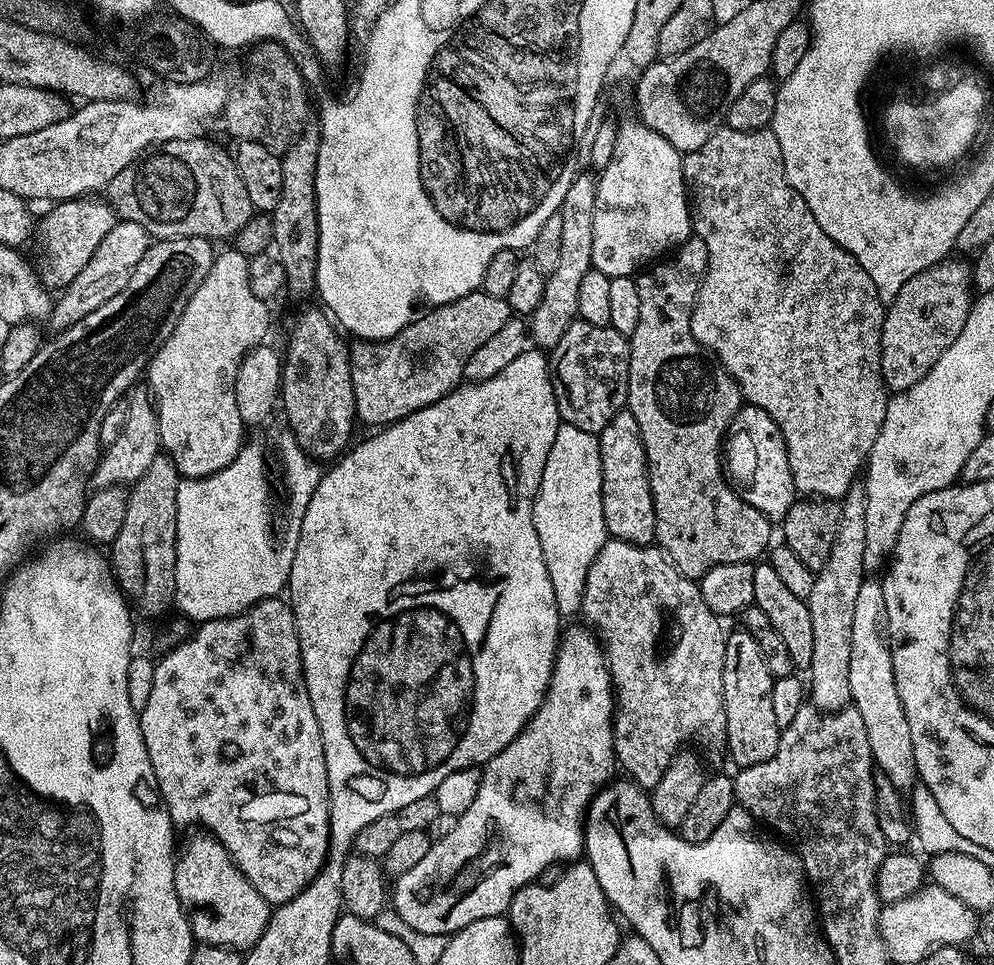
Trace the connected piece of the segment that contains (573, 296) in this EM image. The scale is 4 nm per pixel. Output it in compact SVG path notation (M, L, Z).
M577 174L570 182L570 190L566 190L566 198L562 198L559 214L562 218L562 255L558 257L558 266L546 277L546 290L542 290L542 302L538 302L538 310L530 317L530 340L537 349L550 350L558 346L558 338L566 334L568 327L578 319L578 289L582 286L582 278L593 267L592 204L596 201L596 180L591 175Z

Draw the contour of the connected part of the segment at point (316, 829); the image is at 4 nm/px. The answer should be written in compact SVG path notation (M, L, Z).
M273 598L271 600L263 600L254 606L250 606L244 612L239 612L236 616L227 616L221 620L205 620L199 625L200 628L189 634L180 644L169 647L168 653L164 657L155 661L154 682L150 691L150 698L147 699L145 708L138 714L140 717L140 729L142 730L142 738L146 742L146 754L150 754L150 766L154 766L154 778L158 782L158 790L160 797L164 799L164 805L168 807L168 813L172 819L173 825L180 824L201 824L201 829L207 830L216 839L222 842L222 846L232 856L235 862L242 870L242 874L246 874L246 878L254 886L254 890L258 890L258 894L262 894L262 898L268 900L269 905L279 906L290 902L298 895L300 891L316 877L318 870L324 865L324 859L328 856L328 835L330 834L330 822L328 821L328 779L326 778L326 758L322 750L322 734L318 730L318 718L314 718L314 706L310 706L310 694L306 690L306 682L304 681L304 667L302 666L302 658L300 657L300 639L296 633L296 619L292 613L292 606L284 598Z

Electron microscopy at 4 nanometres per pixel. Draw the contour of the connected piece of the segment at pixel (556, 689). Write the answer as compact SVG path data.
M572 628L569 632L567 629L561 635L543 702L527 726L493 760L483 765L478 795L474 803L457 816L454 830L450 830L446 838L433 842L422 862L395 877L390 888L390 904L406 926L422 934L447 938L470 926L470 922L478 922L478 918L505 915L517 890L539 881L551 864L559 860L575 861L583 853L584 817L588 806L593 796L613 779L612 771L618 768L612 737L612 675L599 639L584 628Z

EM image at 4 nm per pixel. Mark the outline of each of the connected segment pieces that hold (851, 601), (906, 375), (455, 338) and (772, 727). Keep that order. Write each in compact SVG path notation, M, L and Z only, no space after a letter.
M857 482L842 498L840 504L840 521L834 546L830 546L830 558L816 572L814 586L810 586L808 609L810 623L814 626L814 658L806 676L806 688L810 693L810 703L822 712L837 712L839 708L849 707L852 703L850 694L850 629L854 619L854 606L858 599L858 589L866 578L866 494L863 483Z
M945 258L914 274L887 305L880 335L880 369L889 393L905 392L926 378L934 362L962 334L962 326L974 303L972 265L964 258L952 259Z
M477 290L458 298L449 304L437 304L427 309L425 316L417 315L394 338L385 340L361 340L351 345L348 361L352 367L352 389L354 390L354 406L356 420L364 424L383 426L414 414L414 410L422 410L438 398L442 398L464 380L466 362L470 362L470 354L478 350L478 346L502 330L514 313L507 299L494 298L483 290Z
M743 630L729 631L724 645L726 646L726 654L722 658L722 698L726 710L726 752L732 755L737 769L749 768L756 766L758 762L766 762L766 758L772 758L774 750L778 750L782 729L774 719L774 705L770 699L774 677L766 666L766 658L762 654L758 642L754 642L754 638L748 632Z

